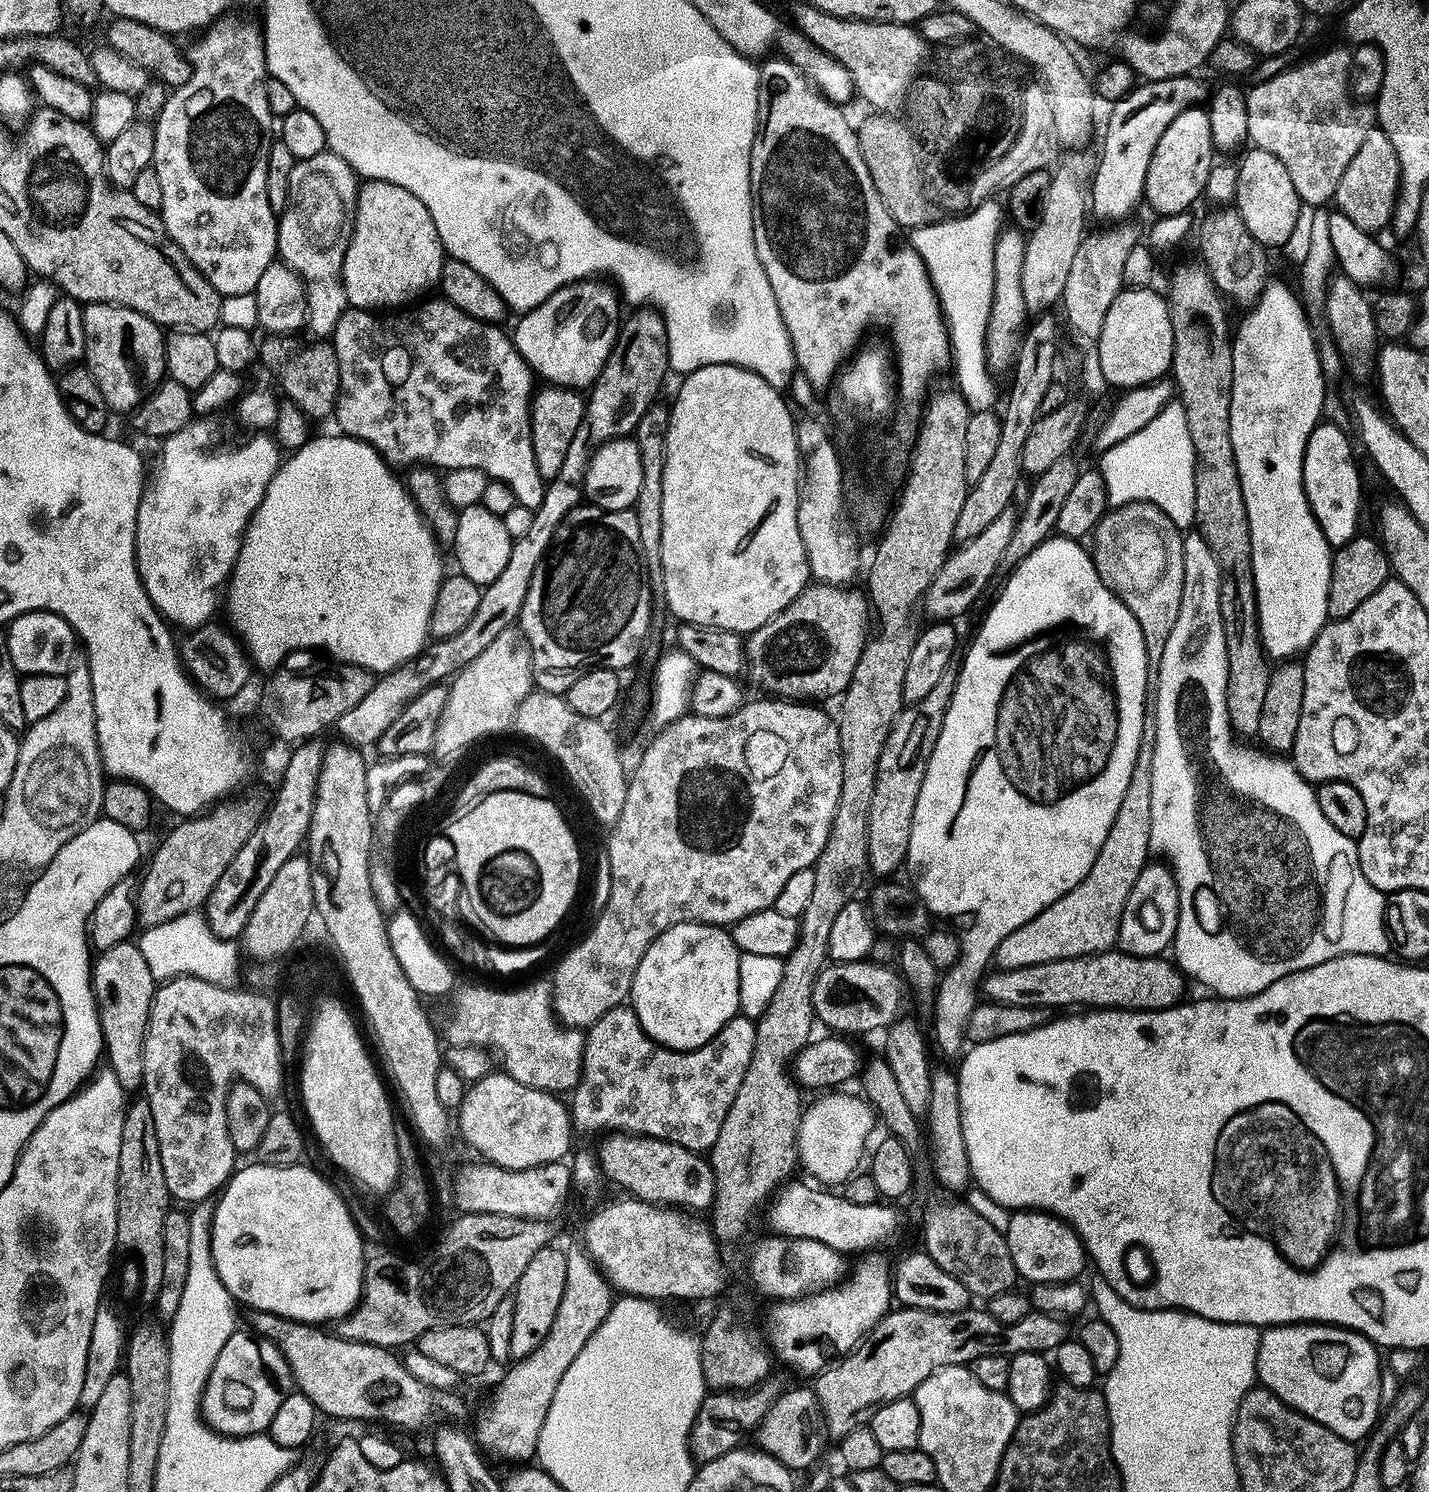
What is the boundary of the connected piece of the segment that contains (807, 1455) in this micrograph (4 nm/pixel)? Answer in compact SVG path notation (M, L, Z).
M811 1387L796 1388L793 1392L785 1391L756 1429L754 1439L759 1451L773 1456L775 1460L782 1462L782 1466L791 1468L793 1473L800 1474L807 1468L814 1467L824 1452L824 1440L826 1441L824 1418L815 1391Z

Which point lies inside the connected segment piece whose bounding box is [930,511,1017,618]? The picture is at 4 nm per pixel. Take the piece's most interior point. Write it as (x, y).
(970, 568)

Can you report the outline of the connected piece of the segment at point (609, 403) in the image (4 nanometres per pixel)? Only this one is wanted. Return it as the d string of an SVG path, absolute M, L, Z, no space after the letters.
M650 306L637 309L635 312L637 313L629 321L627 319L623 323L614 350L589 393L586 402L587 414L575 435L573 446L570 446L570 453L566 456L566 465L560 476L563 483L581 485L594 449L612 439L619 439L621 434L625 433L622 431L627 431L628 425L622 414L616 416L617 420L603 420L600 417L600 408L619 413L624 408L626 399L632 395L640 402L655 401L664 379L670 376L668 331L664 316Z

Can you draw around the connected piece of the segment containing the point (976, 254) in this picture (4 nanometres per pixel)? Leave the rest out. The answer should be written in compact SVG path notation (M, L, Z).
M989 202L982 205L980 208L971 209L967 214L961 215L959 218L949 219L947 222L939 224L931 224L929 228L918 228L911 233L912 240L910 240L911 247L916 249L916 252L922 258L922 262L928 268L928 273L932 279L932 285L936 288L936 296L940 300L940 306L944 310L944 318L948 322L948 333L952 338L952 357L954 359L954 372L956 368L956 380L958 383L958 390L963 394L964 401L967 402L968 407L972 409L973 413L982 411L993 411L997 407L996 404L996 384L993 373L988 368L988 327L990 326L992 307L995 302L995 254L996 247L1000 241L1001 232L1005 231L1006 224L1004 224L1004 216L1006 220L1006 212L1003 207L999 208L999 203Z

